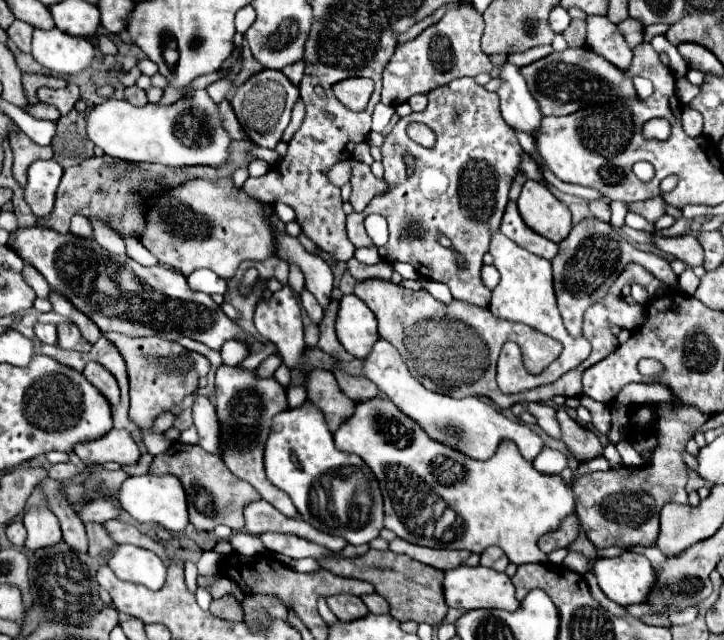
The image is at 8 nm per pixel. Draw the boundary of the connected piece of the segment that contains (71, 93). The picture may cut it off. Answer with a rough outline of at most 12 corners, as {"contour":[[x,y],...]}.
{"contour":[[39,88],[39,102],[53,104],[69,114],[79,100],[79,88]]}

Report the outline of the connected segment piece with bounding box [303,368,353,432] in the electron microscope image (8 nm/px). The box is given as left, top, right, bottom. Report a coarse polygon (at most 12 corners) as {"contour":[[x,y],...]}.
{"contour":[[329,370],[305,376],[307,402],[331,432],[353,414]]}

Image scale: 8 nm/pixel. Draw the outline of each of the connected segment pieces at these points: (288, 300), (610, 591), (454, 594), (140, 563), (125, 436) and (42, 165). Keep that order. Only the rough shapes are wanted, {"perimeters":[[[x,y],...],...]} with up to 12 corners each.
{"perimeters":[[[289,286],[255,306],[257,332],[301,368],[301,304]],[[631,550],[599,558],[595,578],[621,606],[645,604],[657,584]],[[485,566],[445,572],[451,608],[515,612],[507,574]],[[133,544],[117,546],[107,564],[117,578],[159,590],[167,568]],[[127,430],[75,446],[83,464],[137,464],[141,452]],[[29,166],[25,202],[37,218],[53,212],[63,168]]]}

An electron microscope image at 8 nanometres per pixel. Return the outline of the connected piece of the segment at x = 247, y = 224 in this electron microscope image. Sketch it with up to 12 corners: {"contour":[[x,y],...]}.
{"contour":[[231,178],[149,200],[141,244],[185,276],[229,280],[277,252]]}

